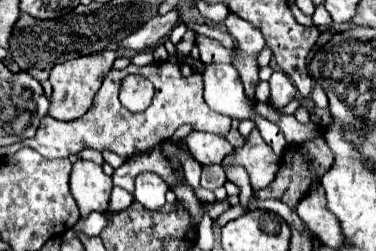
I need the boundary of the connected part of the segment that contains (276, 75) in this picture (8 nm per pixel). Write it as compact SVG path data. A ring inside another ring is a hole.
M273 72L269 84L271 84L271 100L273 100L275 110L289 104L298 96L298 90L291 82L291 78L287 78L287 74L283 72Z

